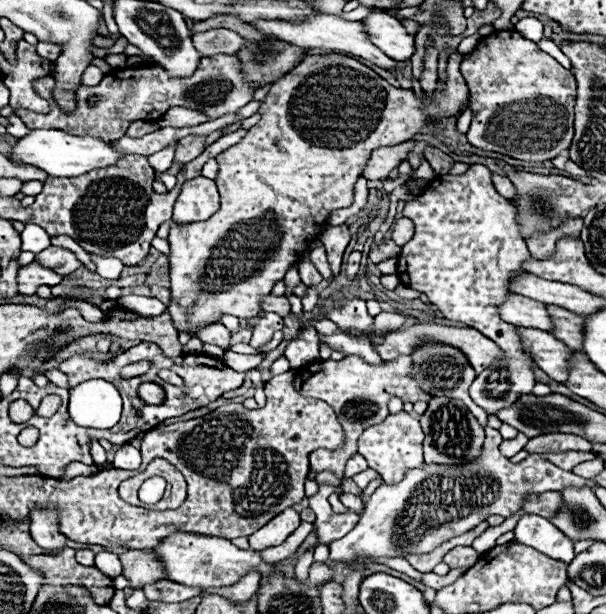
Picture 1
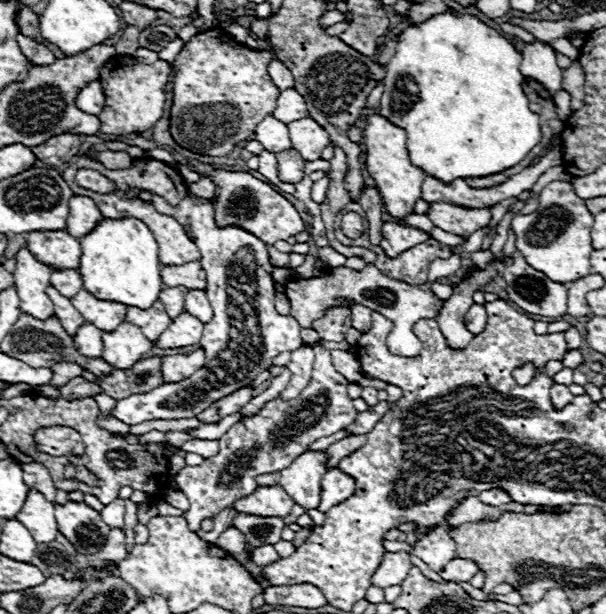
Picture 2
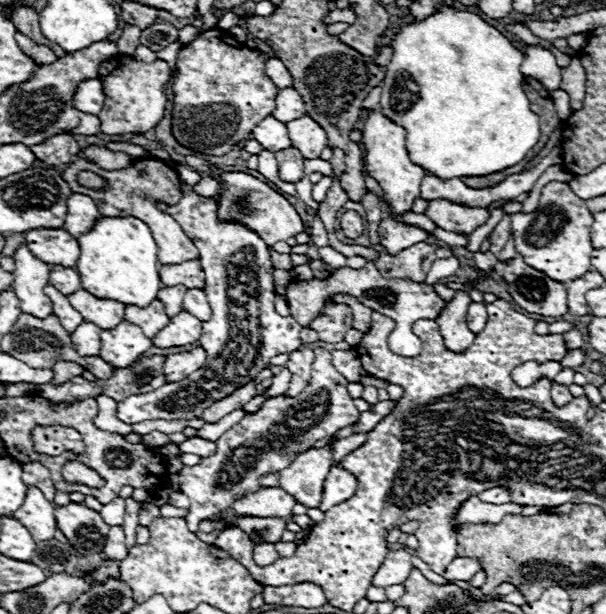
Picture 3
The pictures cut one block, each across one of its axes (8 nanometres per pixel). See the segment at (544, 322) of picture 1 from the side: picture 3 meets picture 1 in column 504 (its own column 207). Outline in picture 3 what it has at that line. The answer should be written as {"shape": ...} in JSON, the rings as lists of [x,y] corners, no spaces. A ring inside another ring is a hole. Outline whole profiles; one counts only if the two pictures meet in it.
{"shape":[[[192,288],[184,294],[184,310],[202,322],[208,322],[212,316],[212,310],[204,296],[204,290],[198,290],[198,288]]]}

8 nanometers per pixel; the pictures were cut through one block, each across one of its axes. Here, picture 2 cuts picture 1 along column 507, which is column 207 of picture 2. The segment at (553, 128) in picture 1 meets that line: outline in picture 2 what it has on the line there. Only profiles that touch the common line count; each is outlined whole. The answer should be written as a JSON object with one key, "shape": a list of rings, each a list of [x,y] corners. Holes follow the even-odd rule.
{"shape":[[[222,28],[196,34],[186,42],[174,62],[174,104],[170,112],[170,134],[196,154],[226,156],[232,148],[254,134],[258,122],[272,114],[280,90],[270,80],[266,66],[274,56],[232,42]]]}

